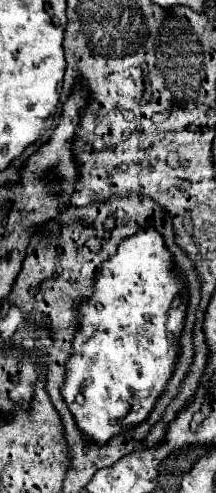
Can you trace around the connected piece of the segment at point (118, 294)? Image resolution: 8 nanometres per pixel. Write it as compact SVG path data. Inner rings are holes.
M148 227L148 229L140 229L140 233L128 237L128 241L122 241L120 243L120 249L116 255L112 255L108 261L104 261L102 269L100 269L100 275L96 277L96 285L94 285L94 295L90 297L90 303L82 305L80 309L80 331L76 333L74 337L74 353L72 353L72 359L68 361L68 375L66 375L66 385L62 387L62 395L70 407L70 411L74 413L76 417L76 423L78 427L84 431L84 435L88 435L90 439L94 439L96 443L106 443L112 435L118 435L122 433L126 427L132 427L140 421L144 421L150 413L150 409L154 407L154 401L160 397L170 373L172 373L172 367L174 367L174 359L176 359L176 351L178 351L178 337L180 337L180 331L184 327L184 313L186 313L186 297L180 297L184 285L180 279L174 277L172 273L172 259L170 259L170 253L166 251L164 247L164 241L162 241L162 235L154 229L154 227Z

